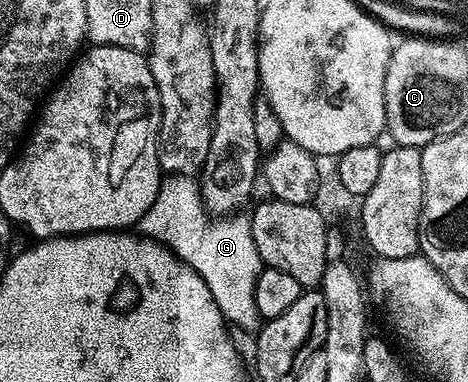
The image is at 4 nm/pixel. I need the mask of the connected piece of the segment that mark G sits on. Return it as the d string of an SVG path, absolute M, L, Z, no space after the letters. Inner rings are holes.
M168 174L161 179L154 206L142 214L138 232L167 245L204 279L206 286L210 286L210 294L214 294L214 302L218 302L218 310L233 329L255 334L262 323L254 300L262 261L258 246L254 246L248 233L251 219L236 215L213 218L206 209L197 177L195 180L192 174Z

